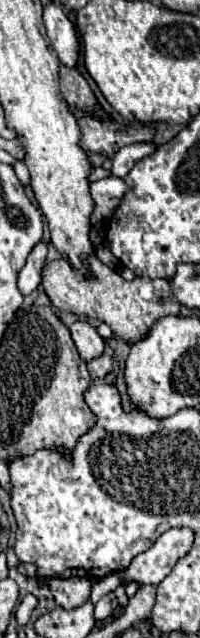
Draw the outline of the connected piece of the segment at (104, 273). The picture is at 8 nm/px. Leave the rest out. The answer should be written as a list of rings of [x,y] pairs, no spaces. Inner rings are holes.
[[[96,256],[86,258],[86,266],[82,270],[72,270],[66,258],[50,262],[42,270],[42,286],[56,308],[64,312],[72,312],[76,316],[86,316],[106,322],[112,334],[126,344],[138,342],[138,338],[142,338],[142,334],[150,330],[150,322],[154,322],[154,318],[162,318],[162,314],[180,314],[180,304],[172,296],[172,288],[168,280],[134,278],[128,282],[116,270],[110,270],[106,264],[102,264]],[[88,266],[90,270],[94,270],[96,278],[84,278]],[[144,284],[154,286],[154,296],[150,300],[142,298],[140,294],[140,286]],[[162,284],[164,284],[164,308],[162,308]]]

